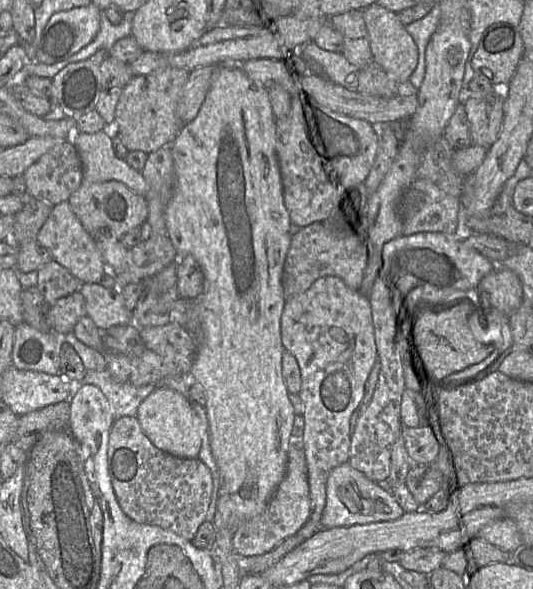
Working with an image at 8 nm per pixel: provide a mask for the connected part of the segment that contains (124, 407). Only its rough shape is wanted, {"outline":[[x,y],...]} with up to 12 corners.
{"outline":[[107,369],[88,371],[81,384],[97,386],[114,418],[135,417],[155,384],[115,381]]}

